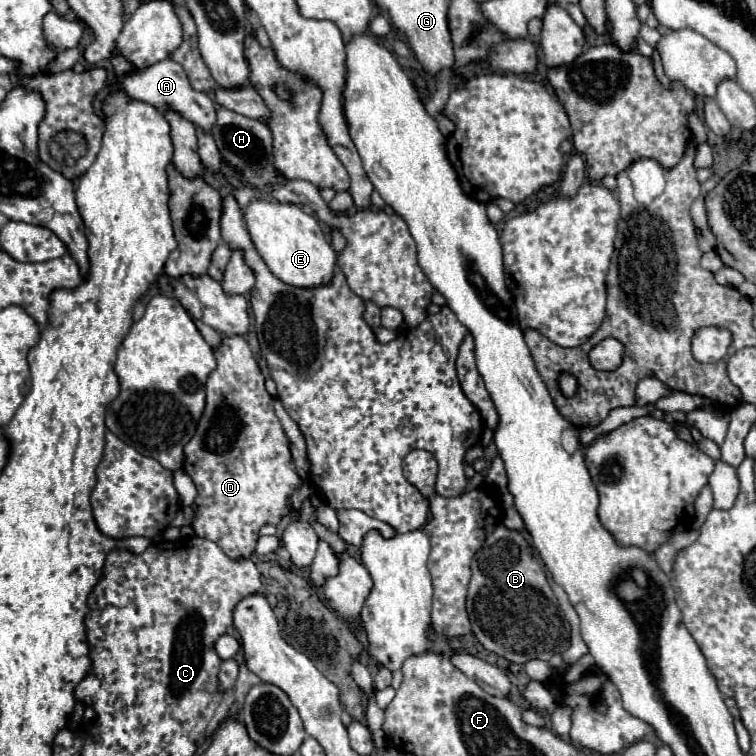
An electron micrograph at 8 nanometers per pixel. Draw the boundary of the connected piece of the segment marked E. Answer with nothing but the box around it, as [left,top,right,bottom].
[243,199,337,287]

